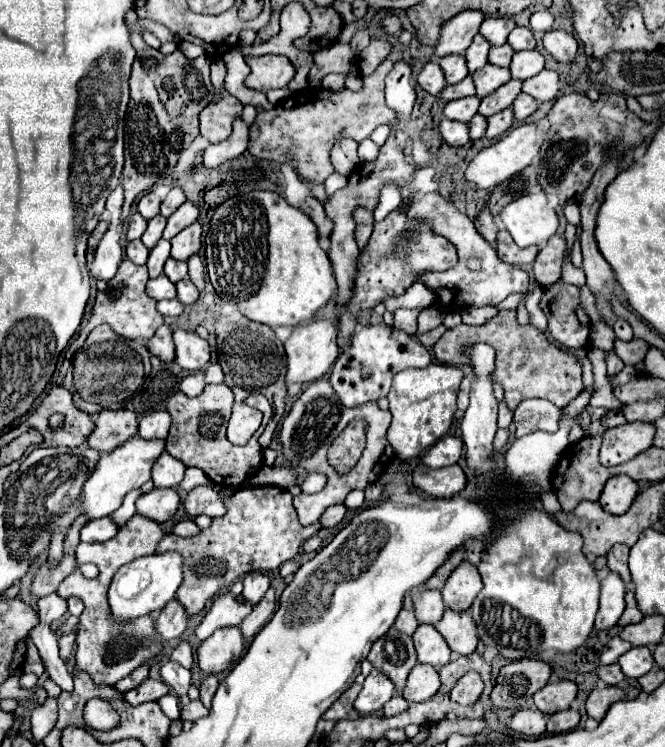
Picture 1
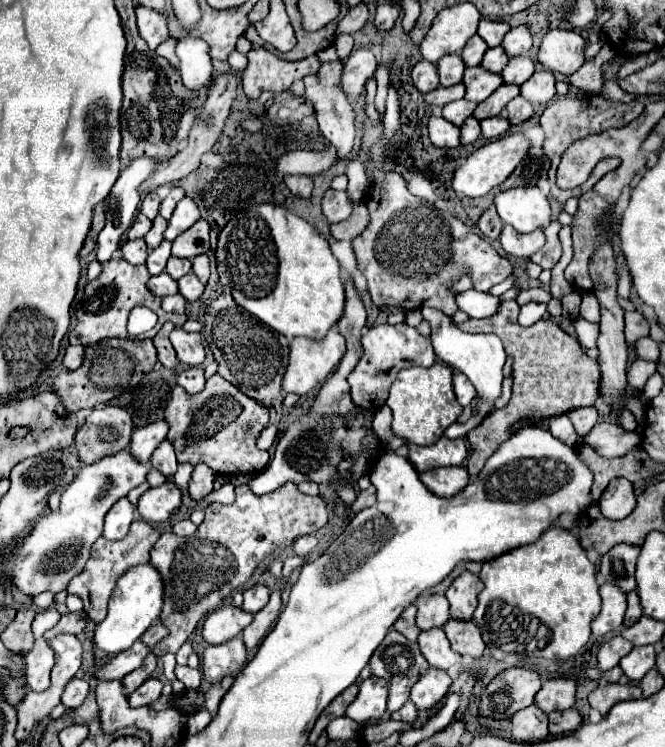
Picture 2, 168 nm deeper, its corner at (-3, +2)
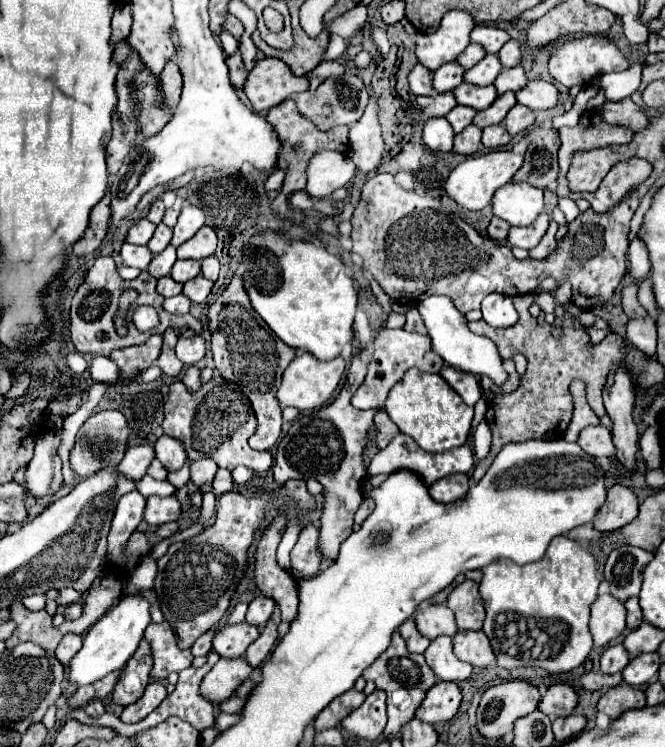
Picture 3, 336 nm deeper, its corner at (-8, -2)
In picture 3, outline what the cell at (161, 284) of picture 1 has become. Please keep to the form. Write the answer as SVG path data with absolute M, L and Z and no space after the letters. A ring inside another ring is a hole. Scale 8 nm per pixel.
M164 276L158 280L158 288L156 288L164 298L170 298L170 296L176 296L176 294L182 294L182 284L174 282L170 276Z

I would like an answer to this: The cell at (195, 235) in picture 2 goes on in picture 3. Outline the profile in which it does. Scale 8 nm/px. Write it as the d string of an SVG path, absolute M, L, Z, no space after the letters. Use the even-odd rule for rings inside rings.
M202 226L188 242L178 246L180 260L204 260L216 252L216 232L210 226Z

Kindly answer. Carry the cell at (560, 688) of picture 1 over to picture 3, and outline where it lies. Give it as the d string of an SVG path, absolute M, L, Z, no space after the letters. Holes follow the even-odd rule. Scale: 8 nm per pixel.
M552 684L546 690L546 696L540 700L538 710L552 718L558 718L558 716L564 718L564 716L572 714L574 706L576 706L574 688L570 688L568 684Z

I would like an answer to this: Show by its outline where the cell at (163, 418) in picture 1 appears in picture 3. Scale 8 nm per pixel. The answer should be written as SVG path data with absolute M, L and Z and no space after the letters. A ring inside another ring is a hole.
M138 444L138 446L132 446L126 450L126 456L122 458L122 462L118 464L116 470L132 480L140 480L146 474L146 470L154 458L156 458L154 446Z

